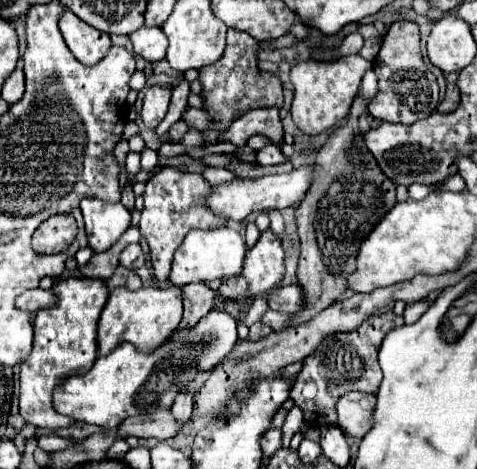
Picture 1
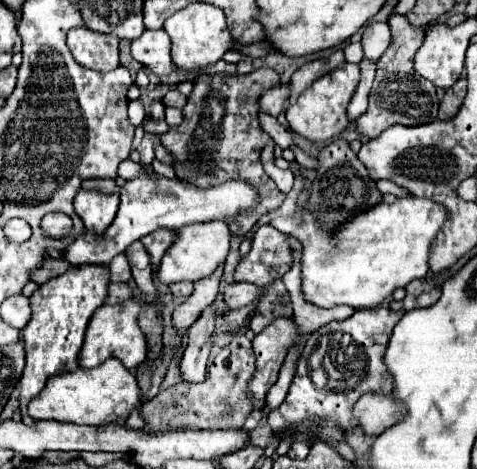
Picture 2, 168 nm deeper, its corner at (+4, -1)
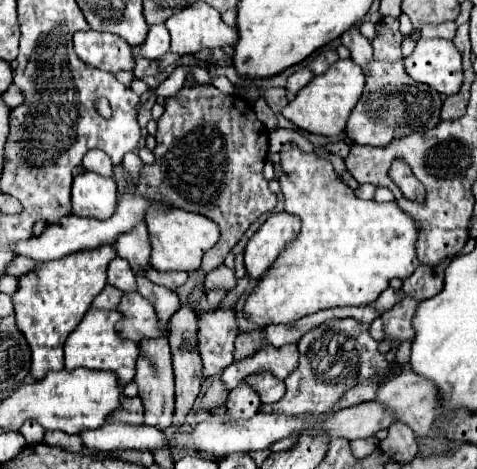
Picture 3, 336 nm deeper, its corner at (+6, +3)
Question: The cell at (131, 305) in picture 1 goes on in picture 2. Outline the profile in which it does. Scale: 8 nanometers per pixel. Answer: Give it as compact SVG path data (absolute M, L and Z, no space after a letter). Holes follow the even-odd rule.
M131 298L123 304L117 304L117 306L103 304L101 308L97 308L95 314L91 316L87 332L85 332L85 342L83 342L81 354L79 354L79 366L95 368L95 366L103 364L107 358L117 358L123 362L123 366L127 366L127 370L137 368L147 358L147 340L137 324L137 314L141 312L141 308L143 306L135 298Z

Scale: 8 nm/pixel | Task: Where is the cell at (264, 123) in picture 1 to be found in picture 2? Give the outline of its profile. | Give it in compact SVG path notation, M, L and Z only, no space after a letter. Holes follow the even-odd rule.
M281 84L279 88L275 86L275 88L267 90L267 92L261 96L259 104L261 104L261 108L267 110L271 116L279 116L279 112L283 110L283 102L285 102L289 96L291 96L289 84Z

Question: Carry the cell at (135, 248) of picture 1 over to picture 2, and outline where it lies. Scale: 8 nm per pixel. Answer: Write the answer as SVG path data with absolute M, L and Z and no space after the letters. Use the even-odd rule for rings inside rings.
M117 254L111 264L111 280L113 282L131 282L131 270L129 270L129 262L125 254Z

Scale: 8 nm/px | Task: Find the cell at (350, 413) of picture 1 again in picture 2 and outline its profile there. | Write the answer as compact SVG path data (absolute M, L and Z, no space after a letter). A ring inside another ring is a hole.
M365 394L357 400L353 414L359 418L365 434L381 434L403 418L403 406L395 406L395 398L383 394Z

